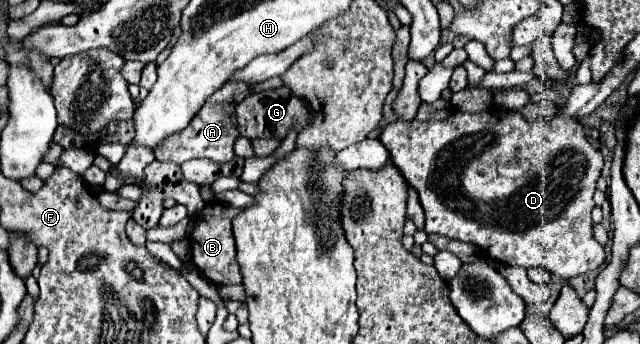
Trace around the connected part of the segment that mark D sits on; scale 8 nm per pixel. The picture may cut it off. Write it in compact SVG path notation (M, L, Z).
M453 110L451 116L447 120L433 120L433 122L419 122L419 120L411 120L411 122L393 122L389 126L385 126L383 130L383 146L389 150L391 154L391 162L395 166L399 166L403 178L417 190L419 194L419 202L425 210L425 232L427 234L441 234L447 238L455 238L461 242L469 242L475 244L483 250L483 254L503 262L503 264L511 264L511 266L523 266L523 268L533 268L533 266L543 266L547 268L551 274L563 278L565 282L573 276L585 274L589 270L597 270L603 262L605 262L605 250L603 246L593 238L593 222L591 222L591 210L595 206L593 202L593 194L595 194L595 184L597 178L601 176L601 168L603 168L603 156L597 148L591 146L591 142L585 136L585 130L581 126L581 122L577 120L565 120L559 116L553 118L545 118L545 120L537 120L537 122L527 122L519 112L507 112L507 110L485 110L479 114L465 114L459 110Z

